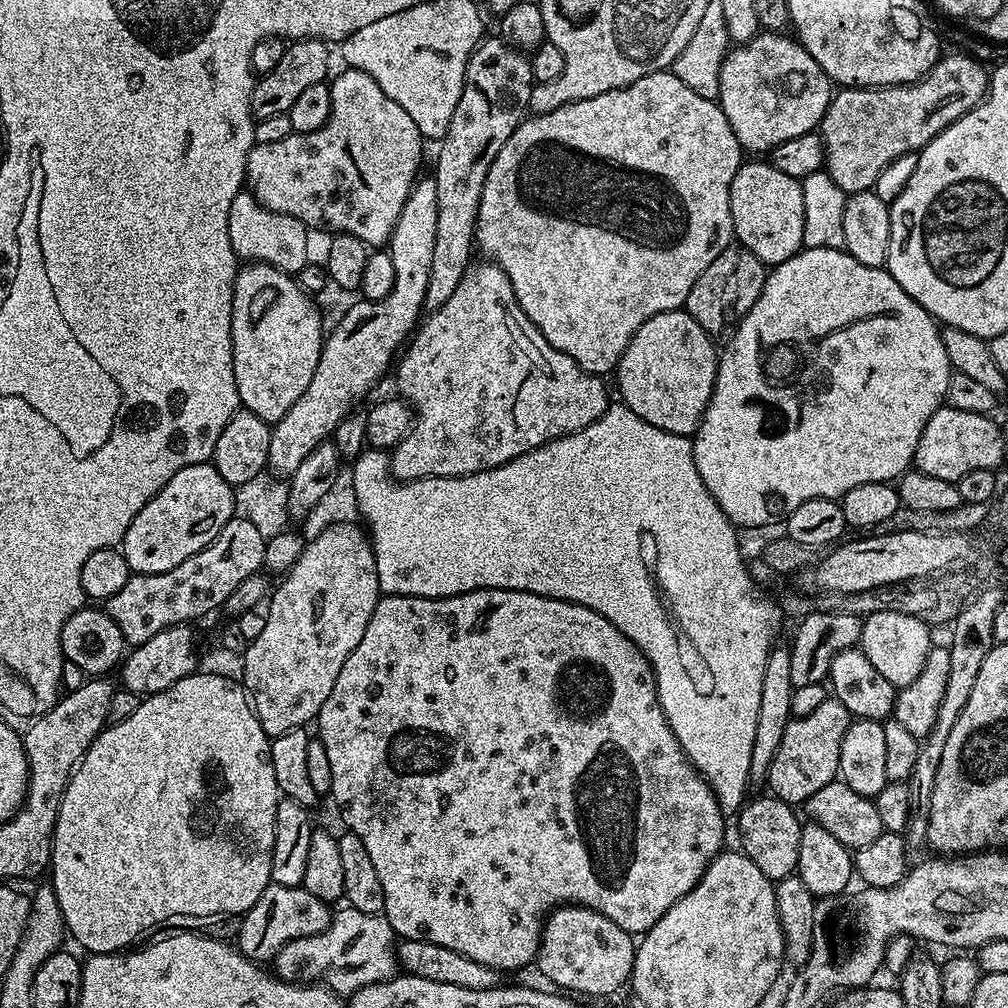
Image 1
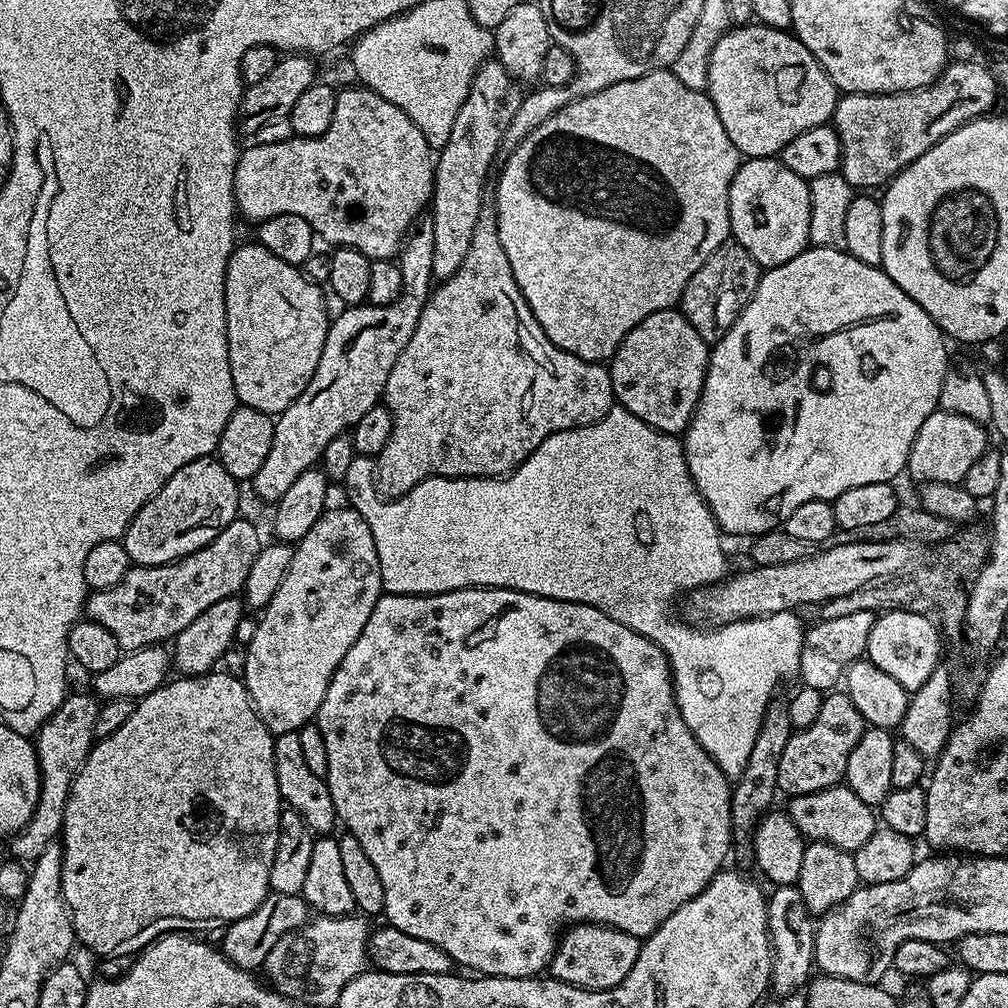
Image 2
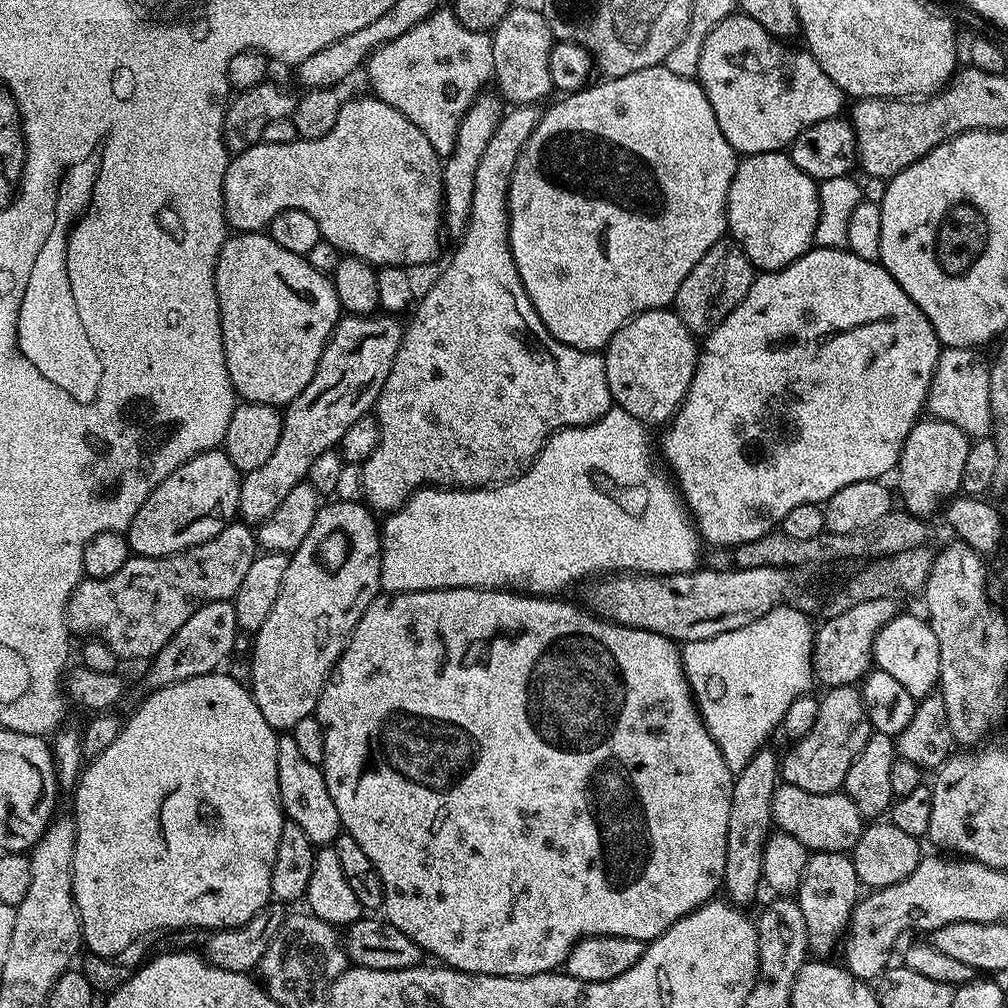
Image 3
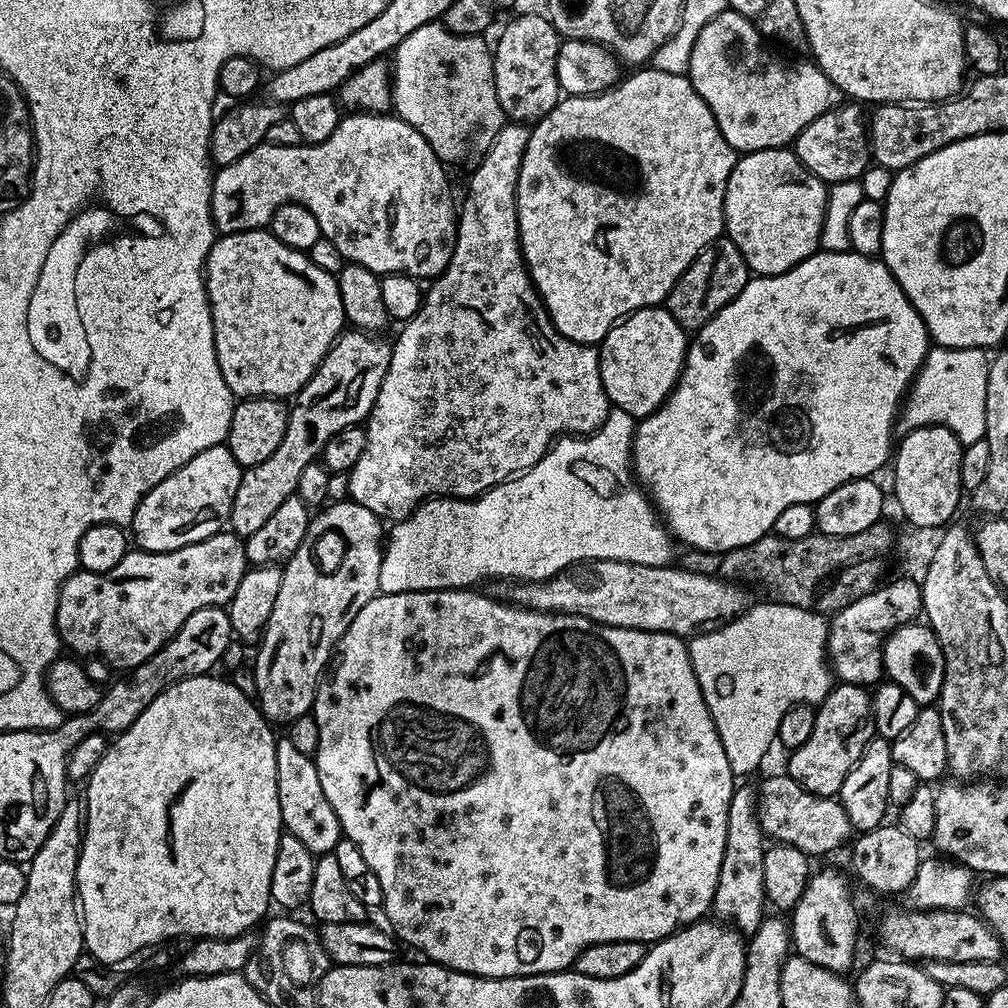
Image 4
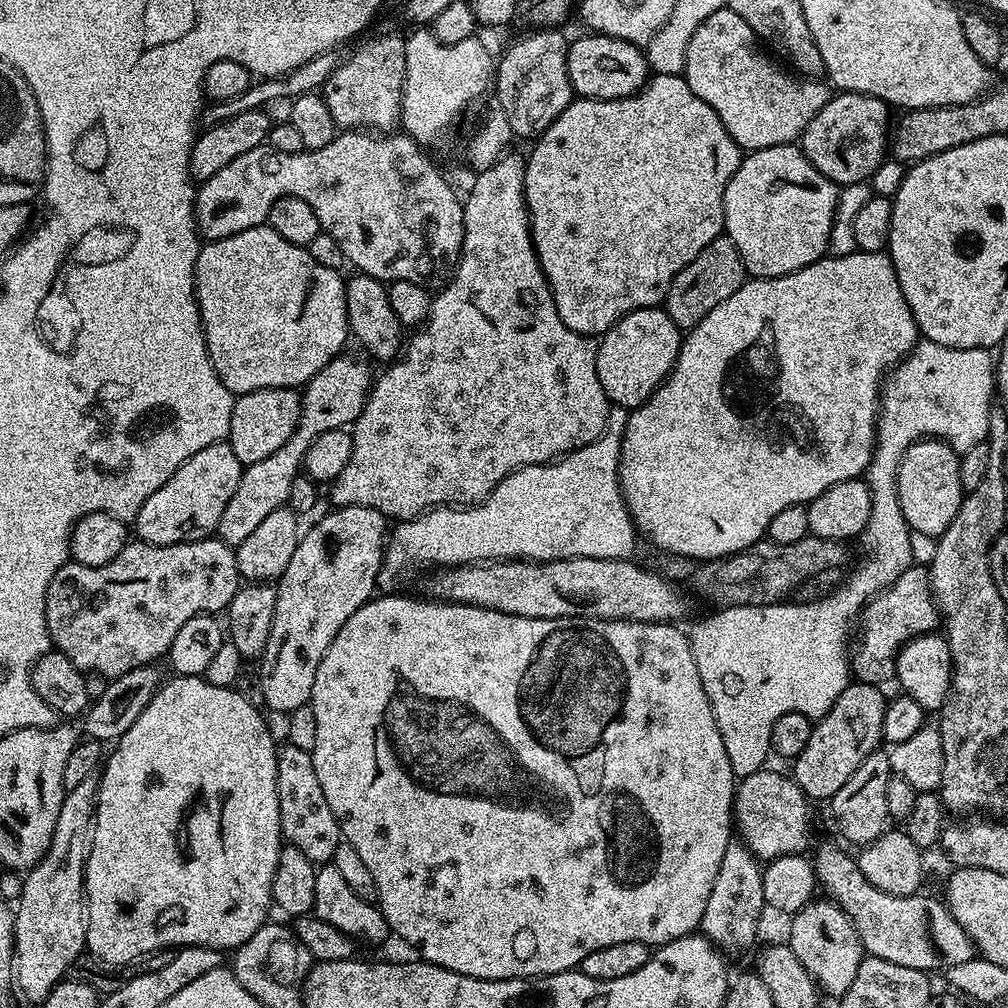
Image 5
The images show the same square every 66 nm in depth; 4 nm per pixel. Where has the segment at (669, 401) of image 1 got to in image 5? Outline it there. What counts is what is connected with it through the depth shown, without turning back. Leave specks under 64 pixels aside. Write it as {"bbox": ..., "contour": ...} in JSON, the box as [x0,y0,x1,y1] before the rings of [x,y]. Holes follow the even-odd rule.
{"bbox":[596,306,682,410],"contour":[[[660,306],[634,310],[603,333],[596,345],[596,369],[609,401],[629,410],[645,404],[672,372],[681,339],[682,329]]]}

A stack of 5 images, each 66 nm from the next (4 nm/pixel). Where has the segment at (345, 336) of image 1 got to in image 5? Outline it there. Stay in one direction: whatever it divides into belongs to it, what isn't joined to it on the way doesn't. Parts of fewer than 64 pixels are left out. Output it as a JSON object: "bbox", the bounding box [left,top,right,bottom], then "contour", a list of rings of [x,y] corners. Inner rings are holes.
{"bbox":[215,355,374,546],"contour":[[[348,355],[337,356],[308,381],[302,392],[298,426],[294,434],[286,438],[284,445],[274,450],[270,458],[262,458],[262,462],[254,462],[245,467],[238,482],[238,490],[234,490],[234,498],[230,498],[230,502],[226,502],[226,510],[222,510],[222,518],[215,531],[219,539],[233,546],[246,542],[246,538],[254,534],[254,530],[269,514],[287,505],[290,485],[296,476],[301,475],[304,455],[314,441],[326,434],[326,430],[351,425],[360,417],[360,411],[368,401],[368,393],[374,383],[374,372],[362,361]]]}

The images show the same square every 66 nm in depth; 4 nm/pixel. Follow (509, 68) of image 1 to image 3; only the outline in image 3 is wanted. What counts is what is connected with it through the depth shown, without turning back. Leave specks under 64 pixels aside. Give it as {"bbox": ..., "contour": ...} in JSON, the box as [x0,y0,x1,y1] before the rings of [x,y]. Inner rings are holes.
{"bbox":[442,91,505,238],"contour":[[[495,91],[481,92],[460,123],[454,150],[443,161],[444,218],[442,224],[447,235],[449,232],[453,238],[463,236],[466,226],[470,222],[470,202],[474,202],[474,178],[478,171],[478,162],[481,161],[486,146],[490,146],[490,134],[494,134],[494,130],[498,130],[498,122],[504,117],[505,111],[505,101]]]}

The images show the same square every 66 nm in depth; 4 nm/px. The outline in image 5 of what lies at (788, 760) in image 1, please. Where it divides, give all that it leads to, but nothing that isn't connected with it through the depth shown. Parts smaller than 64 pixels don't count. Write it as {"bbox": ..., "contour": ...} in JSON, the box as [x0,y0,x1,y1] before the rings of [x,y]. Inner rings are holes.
{"bbox":[790,682,886,801],"contour":[[[849,682],[827,714],[813,723],[810,742],[806,742],[806,750],[796,756],[790,769],[796,785],[809,801],[831,801],[832,796],[842,790],[850,774],[858,770],[858,766],[871,752],[881,747],[886,696],[880,692],[883,691],[875,684]]]}

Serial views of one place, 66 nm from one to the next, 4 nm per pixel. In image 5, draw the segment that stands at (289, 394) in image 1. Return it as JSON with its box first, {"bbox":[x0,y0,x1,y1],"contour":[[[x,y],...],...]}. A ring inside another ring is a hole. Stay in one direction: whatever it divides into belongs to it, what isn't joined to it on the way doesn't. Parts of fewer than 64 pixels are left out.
{"bbox":[196,223,350,396],"contour":[[[267,223],[254,226],[250,230],[242,230],[233,236],[227,236],[221,240],[209,240],[201,247],[196,263],[196,301],[200,307],[200,321],[204,327],[204,341],[212,368],[218,374],[222,386],[230,390],[236,396],[244,396],[254,390],[266,390],[267,388],[295,388],[307,385],[309,380],[318,374],[329,362],[336,359],[345,351],[344,343],[350,340],[348,315],[346,314],[346,294],[344,293],[345,277],[334,268],[321,266],[314,262],[307,247],[286,242],[278,230],[274,230]]]}

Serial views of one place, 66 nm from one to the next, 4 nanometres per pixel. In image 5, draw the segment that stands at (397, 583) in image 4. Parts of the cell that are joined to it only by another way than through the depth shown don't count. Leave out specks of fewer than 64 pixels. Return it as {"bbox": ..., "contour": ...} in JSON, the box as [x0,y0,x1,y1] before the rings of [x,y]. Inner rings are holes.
{"bbox":[376,407,638,590],"contour":[[[613,407],[608,413],[608,424],[604,427],[604,434],[594,442],[590,442],[581,448],[575,448],[573,452],[566,456],[559,457],[546,464],[535,464],[529,468],[520,468],[504,479],[482,503],[475,506],[445,506],[433,508],[431,512],[424,513],[414,520],[401,520],[391,529],[390,539],[386,544],[384,562],[380,565],[380,573],[376,579],[377,585],[384,590],[392,590],[396,583],[403,576],[411,574],[415,568],[428,568],[431,564],[436,566],[455,566],[458,564],[478,564],[481,562],[495,562],[497,560],[530,560],[533,562],[543,562],[546,560],[569,560],[570,558],[606,558],[607,560],[622,560],[631,557],[632,551],[636,548],[638,533],[632,516],[628,512],[628,507],[624,501],[624,496],[620,493],[620,443],[624,437],[624,427],[628,421],[629,409]]]}

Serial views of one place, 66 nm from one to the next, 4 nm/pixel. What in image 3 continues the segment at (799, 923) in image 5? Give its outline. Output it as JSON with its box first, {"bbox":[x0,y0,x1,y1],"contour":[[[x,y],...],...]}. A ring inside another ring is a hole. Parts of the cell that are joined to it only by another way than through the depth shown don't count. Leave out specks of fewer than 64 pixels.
{"bbox":[794,852,862,957],"contour":[[[814,852],[802,870],[800,889],[794,898],[800,903],[802,918],[806,918],[806,934],[809,949],[817,957],[831,957],[831,952],[841,947],[851,921],[852,909],[862,896],[862,885],[858,874],[854,874],[851,855],[843,852]]]}

